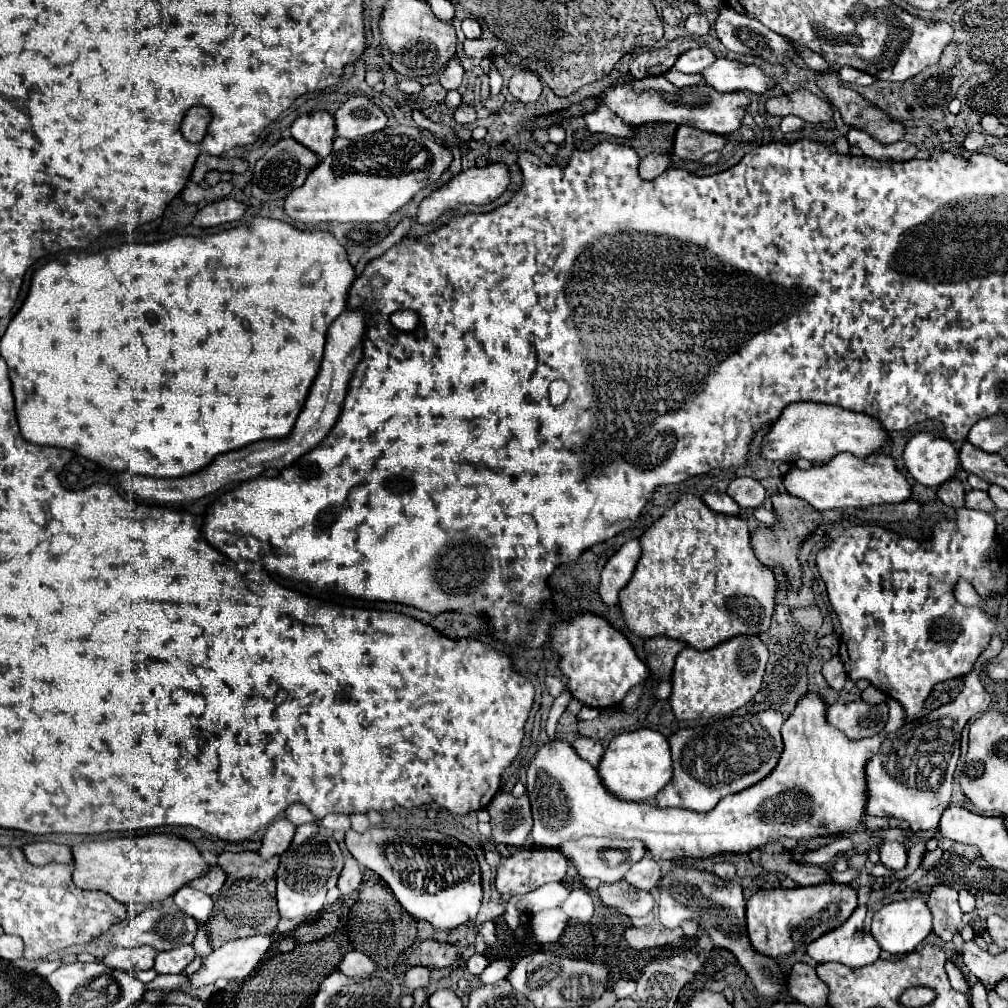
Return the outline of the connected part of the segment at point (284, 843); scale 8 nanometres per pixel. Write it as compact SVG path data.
M287 817L275 819L275 821L267 827L267 831L265 831L265 835L263 835L263 843L261 843L259 853L261 853L265 859L269 859L269 857L273 857L273 855L281 855L281 853L289 847L293 835L295 835L295 825L293 825Z

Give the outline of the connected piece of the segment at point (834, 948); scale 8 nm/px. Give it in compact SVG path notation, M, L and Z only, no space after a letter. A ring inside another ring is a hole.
M861 905L839 929L825 933L807 945L807 955L817 963L837 961L849 967L865 967L879 959L879 945L863 931L867 907Z

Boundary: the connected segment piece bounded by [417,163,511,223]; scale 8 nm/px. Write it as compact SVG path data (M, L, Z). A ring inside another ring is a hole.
M489 163L485 167L471 167L467 171L461 171L459 175L455 175L451 181L447 181L441 189L433 191L429 197L425 197L419 205L417 211L417 221L419 223L431 223L435 221L445 209L455 207L457 203L475 203L475 205L483 205L483 203L491 203L497 197L501 197L507 187L511 183L511 173L509 167L505 163Z

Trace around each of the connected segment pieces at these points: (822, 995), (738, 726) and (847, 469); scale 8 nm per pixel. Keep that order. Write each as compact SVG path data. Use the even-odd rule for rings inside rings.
M795 963L789 975L789 995L807 1007L827 1005L827 985L817 977L815 969L805 963Z
M767 709L755 715L727 717L705 727L679 729L667 741L673 757L673 779L657 793L657 807L711 811L721 797L739 793L765 779L779 763L783 751L783 715Z
M839 453L831 461L819 467L811 467L807 471L795 467L783 477L783 487L787 489L787 493L807 501L817 511L849 509L849 507L865 509L881 503L901 503L911 495L909 483L897 471L893 459L881 453L873 453L871 457L865 459L853 457L851 453Z

